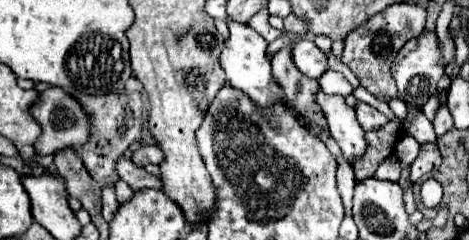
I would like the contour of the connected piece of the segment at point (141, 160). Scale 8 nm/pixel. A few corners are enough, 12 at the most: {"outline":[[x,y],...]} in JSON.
{"outline":[[144,145],[132,153],[138,167],[160,165],[164,159],[158,145]]}

